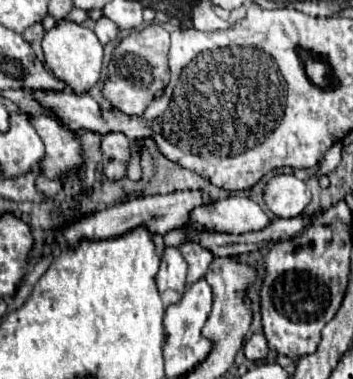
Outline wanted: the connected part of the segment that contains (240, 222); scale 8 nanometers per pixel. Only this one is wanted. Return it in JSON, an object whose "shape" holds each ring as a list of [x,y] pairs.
{"shape":[[[236,194],[212,200],[212,204],[204,204],[204,208],[194,208],[192,220],[204,228],[230,234],[262,230],[270,222],[258,204]]]}

